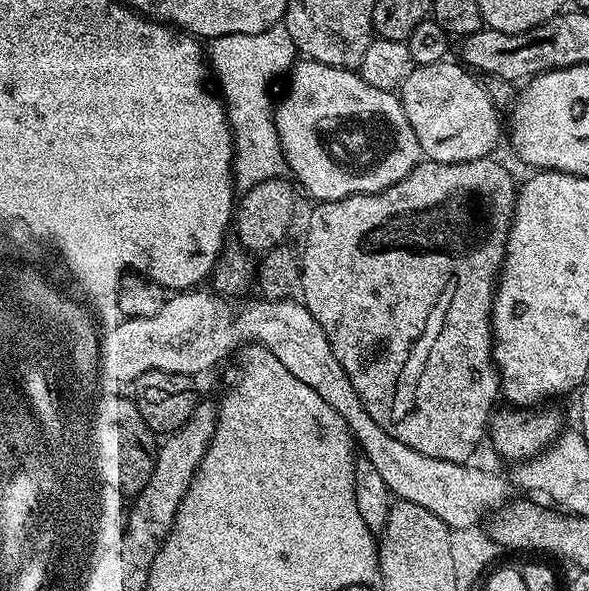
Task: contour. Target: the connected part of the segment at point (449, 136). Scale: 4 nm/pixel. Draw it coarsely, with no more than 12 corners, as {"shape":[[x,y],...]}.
{"shape":[[461,62],[415,66],[404,117],[431,163],[487,158],[499,108]]}

